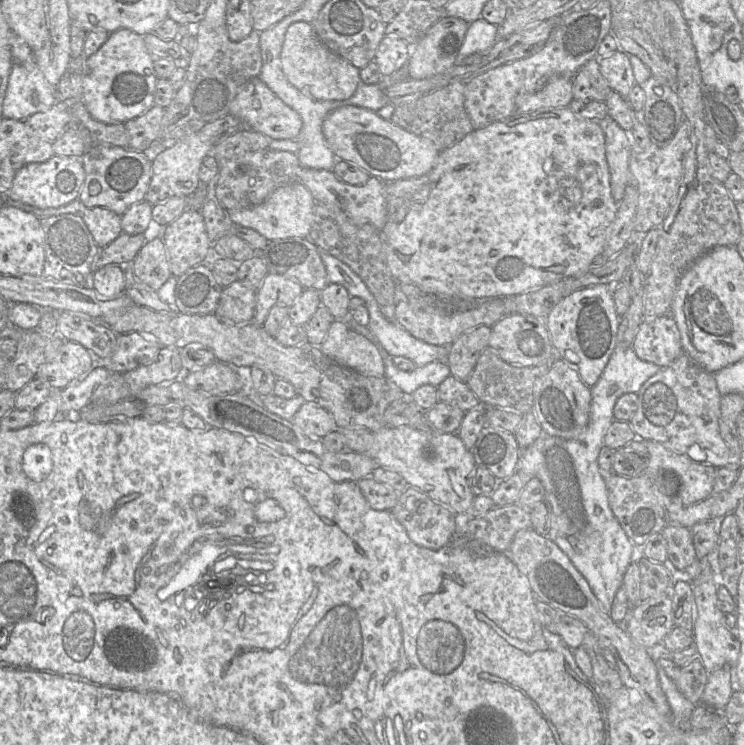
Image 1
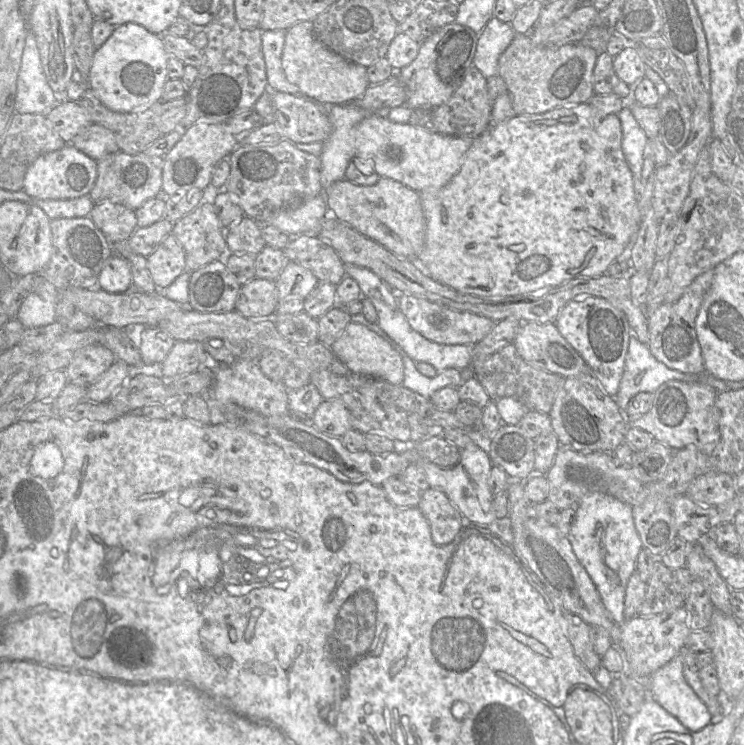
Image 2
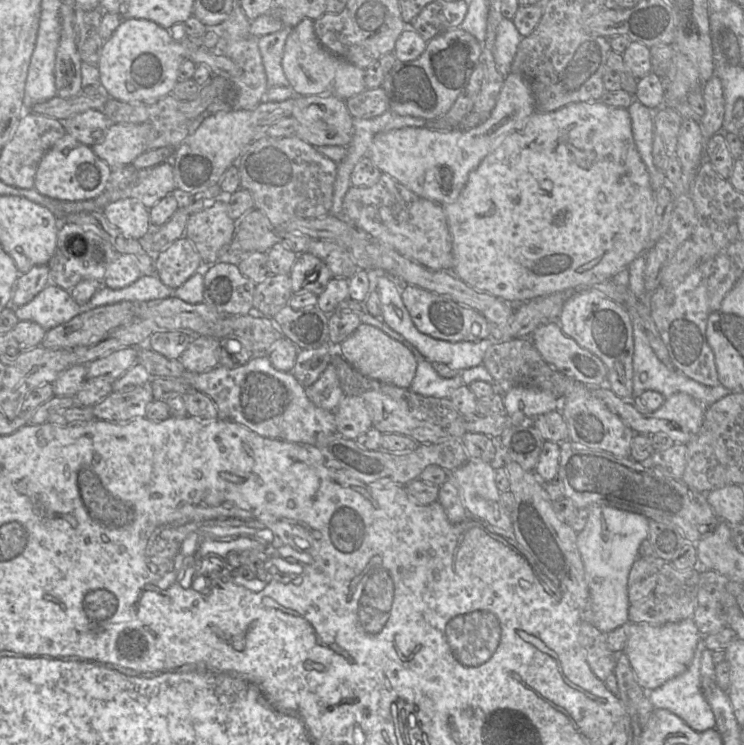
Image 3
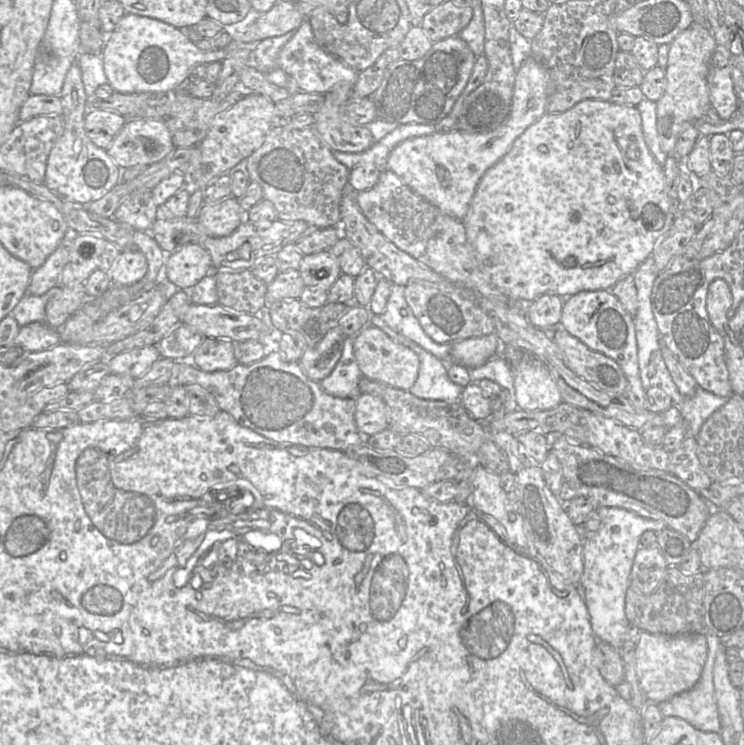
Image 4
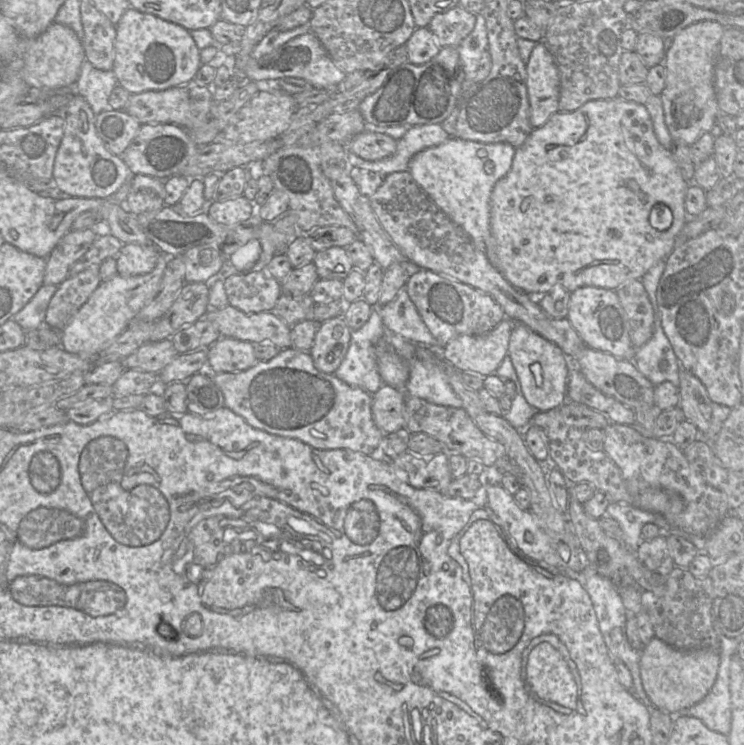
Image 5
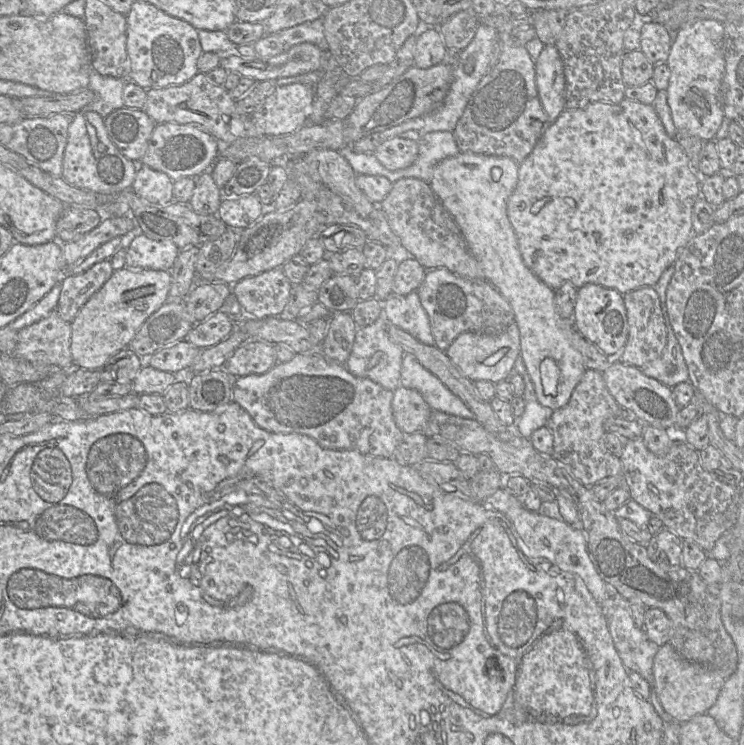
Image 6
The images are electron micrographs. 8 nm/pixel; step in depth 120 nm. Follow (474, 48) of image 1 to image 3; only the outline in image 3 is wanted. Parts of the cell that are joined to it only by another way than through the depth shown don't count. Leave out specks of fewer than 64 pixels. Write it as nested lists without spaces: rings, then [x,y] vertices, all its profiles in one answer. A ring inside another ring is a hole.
[[[503,18],[497,28],[494,59],[498,71],[505,77],[511,73],[511,64],[521,40],[513,21]]]

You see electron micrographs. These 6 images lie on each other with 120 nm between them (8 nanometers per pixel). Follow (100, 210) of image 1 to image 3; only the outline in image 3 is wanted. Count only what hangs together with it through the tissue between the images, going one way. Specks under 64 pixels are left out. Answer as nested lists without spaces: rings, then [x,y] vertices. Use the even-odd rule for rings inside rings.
[[[124,198],[107,204],[102,214],[126,237],[140,239],[152,227],[149,209],[136,198]]]

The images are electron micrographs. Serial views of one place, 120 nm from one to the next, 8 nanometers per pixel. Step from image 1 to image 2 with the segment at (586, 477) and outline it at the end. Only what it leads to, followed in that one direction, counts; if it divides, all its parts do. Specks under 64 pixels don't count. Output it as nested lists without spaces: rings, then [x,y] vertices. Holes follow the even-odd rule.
[[[632,333],[629,342],[628,352],[625,359],[624,373],[620,382],[619,390],[617,394],[613,397],[618,406],[622,410],[625,410],[626,407],[628,406],[629,401],[636,394],[640,392],[654,393],[663,383],[669,380],[702,381],[703,383],[712,386],[718,393],[728,390],[727,382],[717,379],[714,376],[710,375],[709,373],[706,373],[702,376],[696,376],[680,372],[676,369],[669,368],[664,363],[657,360],[651,353],[648,346],[639,341],[636,335]],[[593,493],[584,497],[575,508],[575,520],[567,535],[579,562],[592,579],[602,603],[612,620],[621,625],[625,621],[624,597],[629,577],[636,570],[636,558],[643,548],[636,531],[632,515],[632,506],[601,493]]]

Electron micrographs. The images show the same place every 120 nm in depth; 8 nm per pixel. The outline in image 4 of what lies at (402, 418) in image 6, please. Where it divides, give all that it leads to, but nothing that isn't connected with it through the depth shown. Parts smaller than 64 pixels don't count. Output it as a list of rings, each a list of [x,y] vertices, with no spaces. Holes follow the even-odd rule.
[[[360,394],[356,399],[354,417],[356,426],[364,437],[388,427],[388,407],[383,399],[372,394]]]

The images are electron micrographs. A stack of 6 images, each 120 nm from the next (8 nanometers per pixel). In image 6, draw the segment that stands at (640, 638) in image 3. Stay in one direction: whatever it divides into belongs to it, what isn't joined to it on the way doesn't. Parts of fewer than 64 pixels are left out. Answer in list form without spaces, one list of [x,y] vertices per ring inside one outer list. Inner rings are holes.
[[[670,643],[659,646],[653,660],[653,676],[653,693],[665,712],[680,724],[705,714],[716,702],[725,681],[717,671],[681,657]]]

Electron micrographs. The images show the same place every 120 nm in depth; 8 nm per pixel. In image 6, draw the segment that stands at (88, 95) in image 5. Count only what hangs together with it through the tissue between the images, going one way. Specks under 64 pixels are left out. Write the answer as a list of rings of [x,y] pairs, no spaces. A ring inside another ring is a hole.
[[[92,68],[88,89],[92,90],[96,97],[83,110],[96,112],[105,118],[114,110],[124,107],[122,93],[126,81],[128,80],[103,76]]]

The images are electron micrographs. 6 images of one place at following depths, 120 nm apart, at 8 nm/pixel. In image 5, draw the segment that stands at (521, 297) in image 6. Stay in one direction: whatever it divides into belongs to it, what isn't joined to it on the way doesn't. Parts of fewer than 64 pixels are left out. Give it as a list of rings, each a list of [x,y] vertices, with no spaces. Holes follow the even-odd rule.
[[[449,137],[443,143],[414,155],[408,171],[435,205],[471,238],[476,248],[486,253],[487,240],[491,237],[491,193],[496,182],[509,172],[514,155],[515,148],[509,143],[482,143]],[[516,322],[509,340],[508,356],[510,357],[519,378],[523,396],[536,410],[539,412],[549,411],[561,406],[568,400],[567,385],[571,360],[556,344],[532,331],[525,324]]]

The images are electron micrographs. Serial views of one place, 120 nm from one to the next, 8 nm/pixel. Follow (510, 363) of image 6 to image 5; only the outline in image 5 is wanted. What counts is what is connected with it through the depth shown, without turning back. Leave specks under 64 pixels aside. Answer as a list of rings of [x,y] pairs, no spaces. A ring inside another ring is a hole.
[[[505,318],[485,334],[458,335],[436,352],[459,371],[489,376],[495,373],[508,355],[509,340],[515,323]]]

